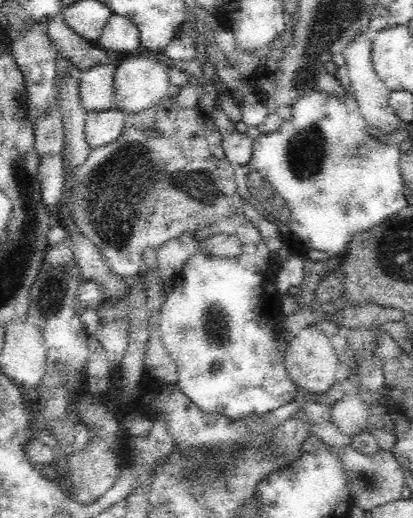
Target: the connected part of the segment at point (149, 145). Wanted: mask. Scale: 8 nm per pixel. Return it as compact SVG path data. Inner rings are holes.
M167 99L143 112L126 114L123 133L111 143L94 147L83 165L74 169L75 181L70 185L73 191L67 197L73 222L78 232L101 250L109 268L117 275L134 280L133 275L141 271L147 247L161 248L175 237L209 229L242 211L244 199L238 192L234 166L211 154L205 138L205 122L206 117L197 105L187 108Z

